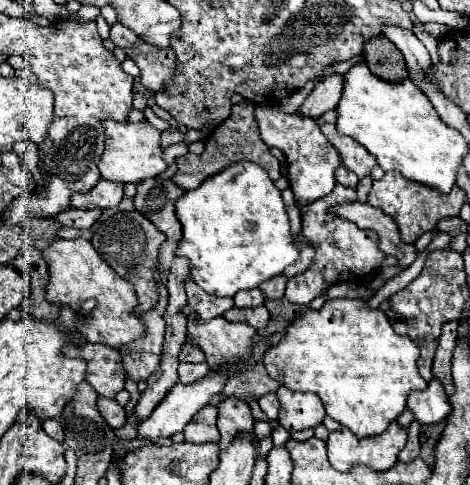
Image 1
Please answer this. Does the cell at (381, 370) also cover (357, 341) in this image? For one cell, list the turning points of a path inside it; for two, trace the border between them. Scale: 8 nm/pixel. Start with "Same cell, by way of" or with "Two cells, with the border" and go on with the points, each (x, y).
Same cell, by way of (369, 356)

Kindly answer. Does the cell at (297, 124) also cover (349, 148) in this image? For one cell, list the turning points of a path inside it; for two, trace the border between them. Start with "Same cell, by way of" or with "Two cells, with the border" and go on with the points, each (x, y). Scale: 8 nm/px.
Two cells, with the border (320, 124), (319, 129), (321, 133), (337, 148), (337, 151), (341, 154), (344, 166)

